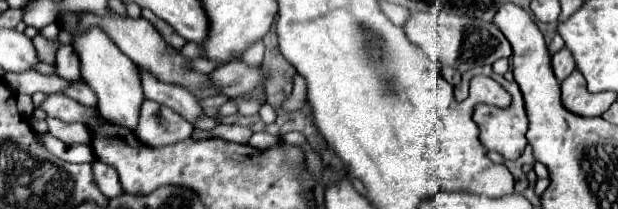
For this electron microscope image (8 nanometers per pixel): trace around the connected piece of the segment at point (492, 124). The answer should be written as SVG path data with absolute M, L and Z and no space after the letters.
M484 66L484 68L468 70L466 74L462 74L462 84L458 84L458 86L454 88L454 98L456 98L458 102L462 102L462 100L468 98L468 86L470 86L470 80L472 80L474 76L478 76L478 74L494 78L494 80L500 82L500 84L506 88L506 92L512 96L512 104L510 104L508 110L500 110L500 108L486 106L486 104L478 104L478 106L474 108L474 122L476 122L476 126L480 128L480 142L482 142L488 150L496 150L498 154L502 154L504 160L516 160L516 158L520 158L520 154L524 152L524 148L526 148L526 144L528 144L528 140L526 140L528 118L526 118L526 110L524 110L522 92L520 92L520 88L518 88L516 82L508 82L504 76L494 74L490 66Z

